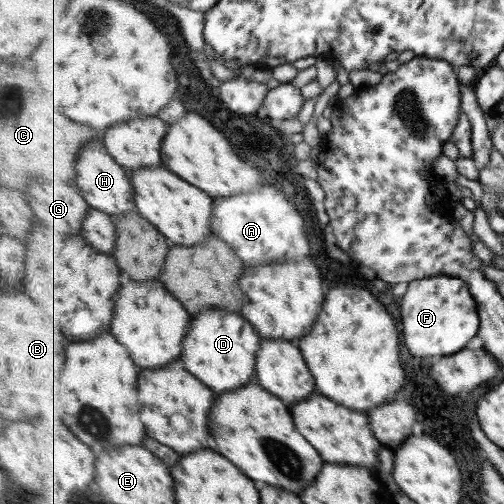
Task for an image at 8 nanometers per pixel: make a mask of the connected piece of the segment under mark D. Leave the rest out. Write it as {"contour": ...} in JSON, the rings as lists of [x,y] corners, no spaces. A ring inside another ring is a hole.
{"contour":[[[211,308],[193,316],[181,360],[189,372],[199,376],[199,380],[211,384],[215,392],[225,394],[257,382],[257,354],[261,350],[261,340],[254,324],[243,314]]]}

